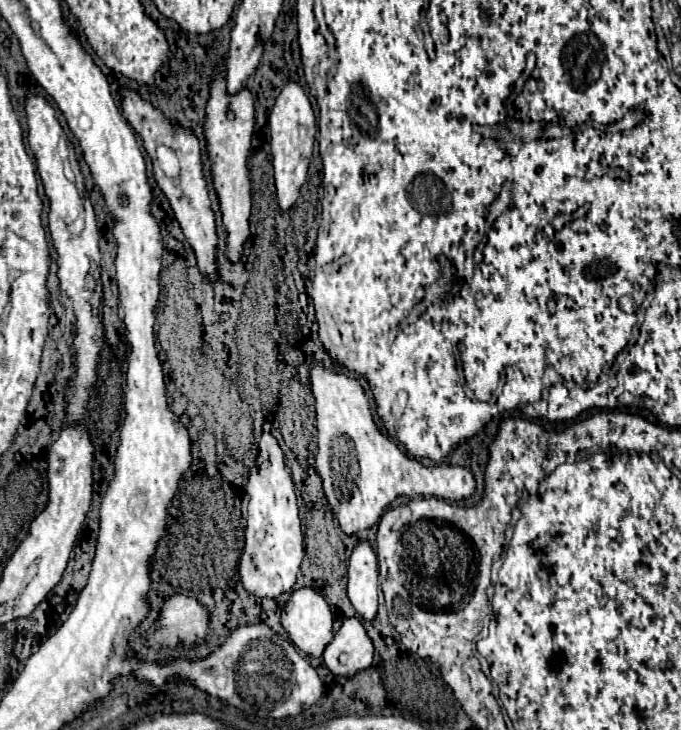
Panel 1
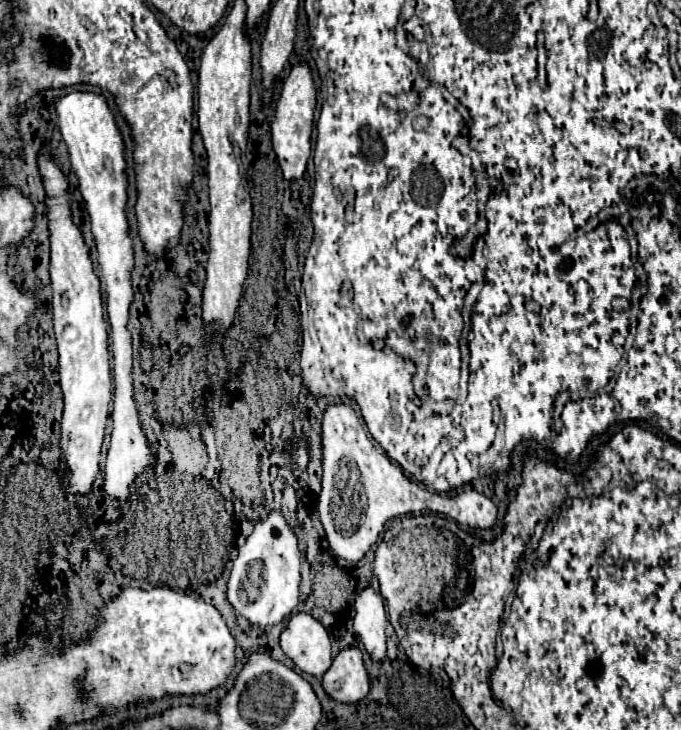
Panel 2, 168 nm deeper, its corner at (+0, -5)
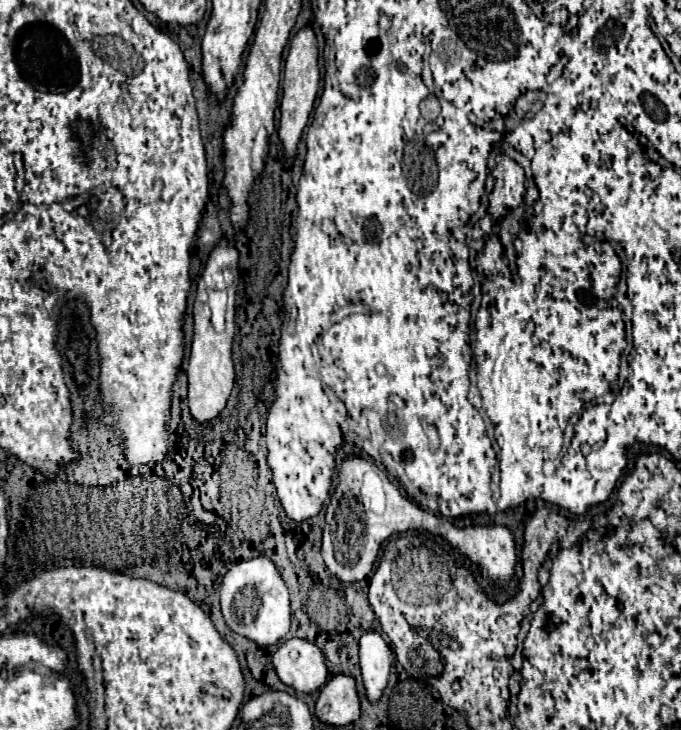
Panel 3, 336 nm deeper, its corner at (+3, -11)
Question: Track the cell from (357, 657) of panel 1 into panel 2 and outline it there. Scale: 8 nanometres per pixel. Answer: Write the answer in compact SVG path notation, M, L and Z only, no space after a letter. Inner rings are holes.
M347 646L333 658L331 668L325 672L323 688L337 702L351 704L367 694L367 680L369 674L359 646Z

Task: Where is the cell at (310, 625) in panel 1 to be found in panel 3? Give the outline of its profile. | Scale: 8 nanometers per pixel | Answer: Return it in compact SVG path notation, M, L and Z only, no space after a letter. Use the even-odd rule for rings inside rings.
M302 638L286 640L272 656L272 666L278 678L298 694L312 694L326 684L328 670L322 650Z

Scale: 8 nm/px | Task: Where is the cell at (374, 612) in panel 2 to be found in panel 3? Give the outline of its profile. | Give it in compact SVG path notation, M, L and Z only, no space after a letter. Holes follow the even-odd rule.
M368 632L360 638L360 672L364 694L370 702L378 702L388 686L392 666L392 650L378 632Z

